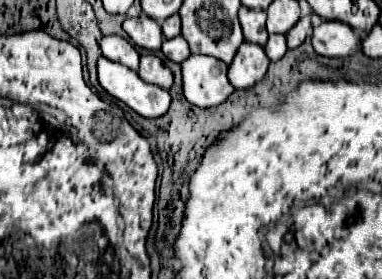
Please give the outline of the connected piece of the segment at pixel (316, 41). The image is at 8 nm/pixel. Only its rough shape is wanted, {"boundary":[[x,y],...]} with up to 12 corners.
{"boundary":[[341,21],[313,29],[313,47],[325,57],[347,57],[361,37]]}

